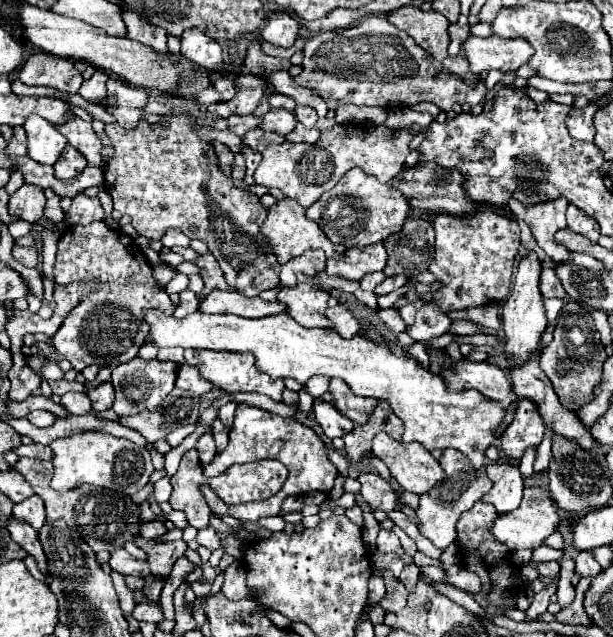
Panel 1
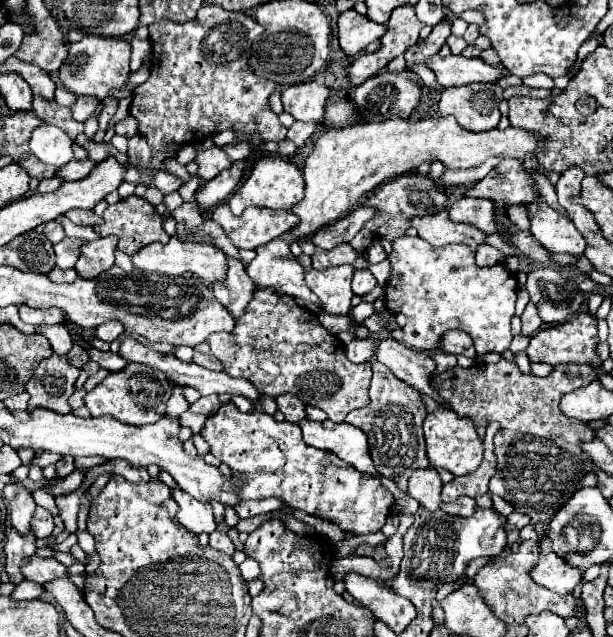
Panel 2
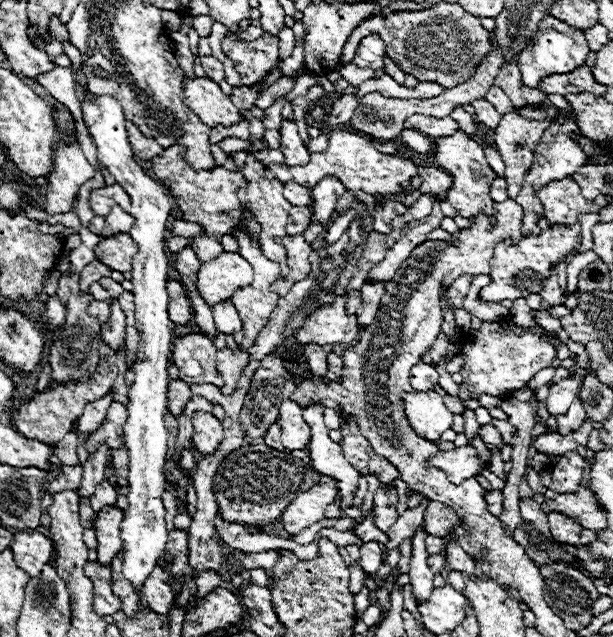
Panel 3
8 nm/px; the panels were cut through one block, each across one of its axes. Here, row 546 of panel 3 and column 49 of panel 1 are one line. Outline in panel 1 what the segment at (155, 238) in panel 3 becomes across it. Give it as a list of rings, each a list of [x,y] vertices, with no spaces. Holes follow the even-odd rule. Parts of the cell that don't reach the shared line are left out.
[[[30,116],[24,122],[26,138],[28,138],[28,156],[42,164],[54,164],[60,158],[60,152],[68,144],[62,134],[44,118]]]

